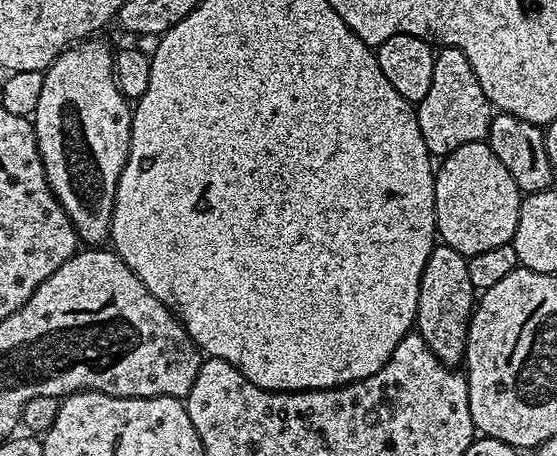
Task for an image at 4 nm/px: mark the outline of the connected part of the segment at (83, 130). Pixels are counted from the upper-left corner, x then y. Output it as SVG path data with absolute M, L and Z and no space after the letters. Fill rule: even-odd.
M91 37L67 47L44 72L44 89L32 116L38 152L52 193L68 213L79 240L86 245L102 245L110 238L110 222L116 201L120 173L130 152L131 104L122 96L114 79L113 50Z

